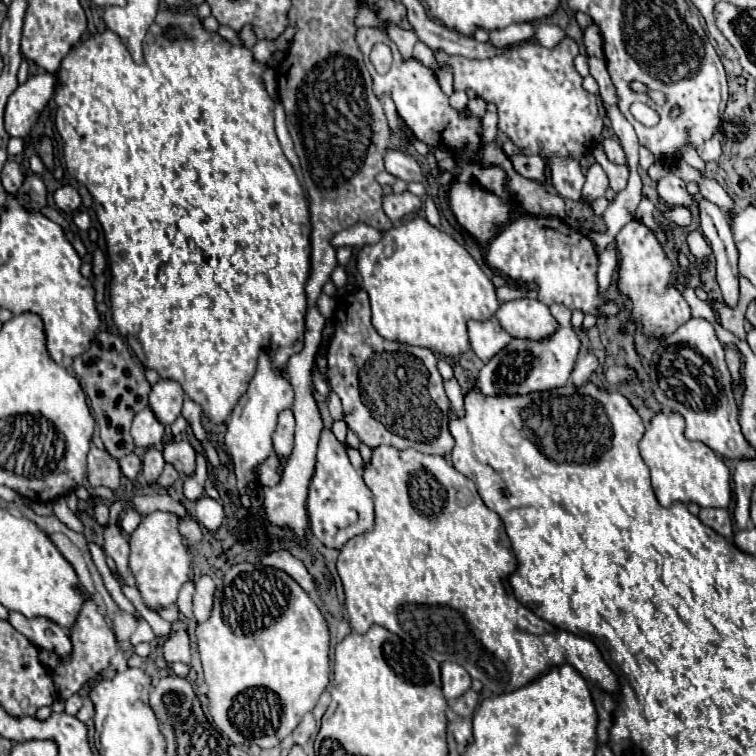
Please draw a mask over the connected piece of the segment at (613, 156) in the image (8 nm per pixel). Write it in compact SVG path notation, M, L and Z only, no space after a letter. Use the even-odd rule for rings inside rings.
M607 137L607 139L603 139L601 145L603 145L603 151L605 151L605 155L607 155L609 161L613 161L613 163L617 163L617 165L627 165L627 157L625 157L623 147L619 145L617 139Z

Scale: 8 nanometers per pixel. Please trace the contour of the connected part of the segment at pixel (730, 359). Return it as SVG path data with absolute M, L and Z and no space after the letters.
M725 345L725 359L727 359L727 367L729 367L729 371L731 371L733 391L737 391L737 389L741 387L741 381L743 381L743 377L741 377L741 365L743 365L743 363L741 363L741 355L737 353L737 349Z

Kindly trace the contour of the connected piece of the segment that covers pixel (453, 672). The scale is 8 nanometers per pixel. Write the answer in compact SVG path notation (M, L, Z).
M441 663L441 681L443 681L443 695L447 701L461 697L471 687L469 673L457 663Z

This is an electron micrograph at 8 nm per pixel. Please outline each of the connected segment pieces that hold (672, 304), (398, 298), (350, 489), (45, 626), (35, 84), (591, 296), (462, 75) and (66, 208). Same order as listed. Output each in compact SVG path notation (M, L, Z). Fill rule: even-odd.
M631 221L623 227L623 233L615 239L621 269L619 269L619 289L633 301L633 319L643 325L645 335L667 337L685 321L691 319L691 309L683 295L669 283L673 273L673 263L663 253L659 241L641 221Z
M415 215L411 219L407 219L405 223L401 223L399 227L393 227L389 231L383 233L383 239L375 245L365 245L361 251L359 251L359 257L357 257L357 271L361 273L363 277L363 289L369 293L369 299L371 299L371 311L373 311L373 327L377 329L377 333L387 339L387 341L399 341L399 343L407 343L407 345L415 345L415 347L427 347L431 349L433 353L441 353L441 357L449 357L449 359L455 359L459 355L463 355L467 349L469 349L469 337L467 337L467 321L469 319L475 319L475 321L487 321L495 315L495 311L499 309L499 299L497 299L497 293L495 293L495 285L493 281L483 273L483 269L475 263L475 259L453 239L449 237L447 233L435 229L433 225L427 223L427 219Z
M333 431L321 433L315 475L309 485L307 511L313 535L327 547L341 549L349 539L373 529L373 495L363 481L363 475L351 465L345 447L337 441Z
M9 613L9 623L23 633L35 647L39 649L55 649L55 655L61 659L61 663L69 663L71 659L71 639L65 629L61 629L57 623L45 619L45 617L35 617L27 619L21 613Z
M49 73L29 77L27 83L19 85L5 107L5 131L11 137L27 137L51 99L53 89L55 77Z
M523 215L511 223L507 223L491 241L485 253L487 265L503 273L505 277L517 281L517 283L535 283L538 287L538 300L545 305L551 303L561 303L569 307L571 311L583 311L585 315L595 315L595 317L615 317L621 307L607 299L605 293L599 291L597 287L597 267L599 267L599 257L595 251L595 243L583 235L581 231L569 227L563 223L559 217L535 217L535 215Z
M569 37L551 49L535 43L525 43L485 61L467 61L463 57L457 57L455 61L455 57L447 57L445 51L435 51L435 59L439 67L451 67L455 91L473 89L485 103L495 103L499 117L497 123L499 131L503 131L521 149L523 155L541 155L551 171L553 187L559 191L563 199L573 199L573 201L583 199L581 187L585 177L581 173L579 159L601 139L601 131L603 131L603 119L599 117L597 111L597 97L581 87L583 79L573 67L573 57L577 53L579 47Z
M63 185L55 191L55 203L63 213L73 213L73 209L77 209L81 205L81 197L75 187Z

